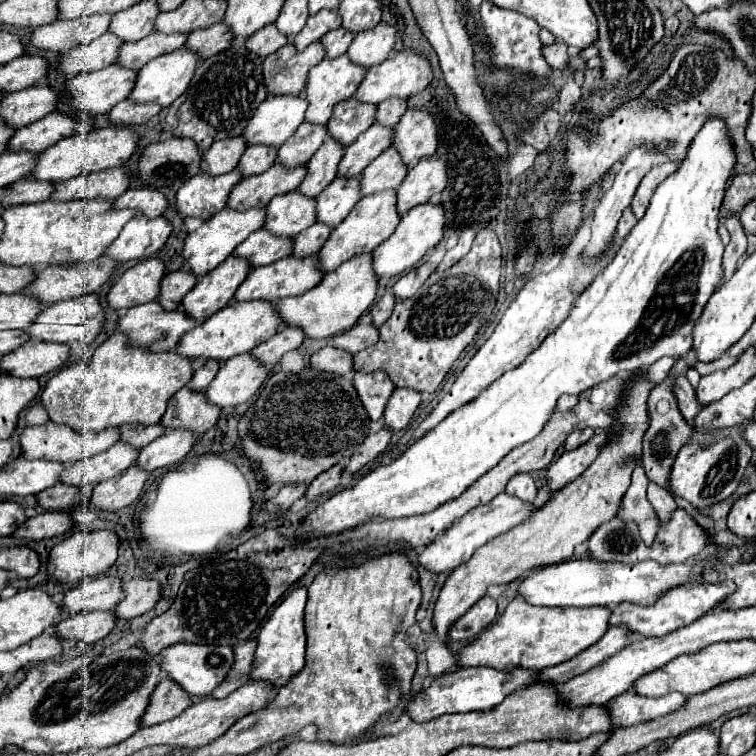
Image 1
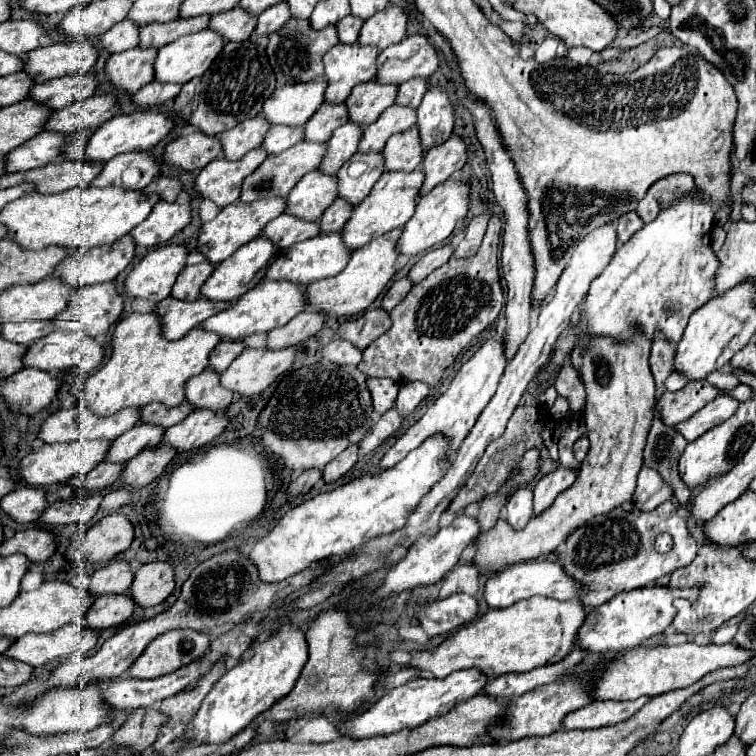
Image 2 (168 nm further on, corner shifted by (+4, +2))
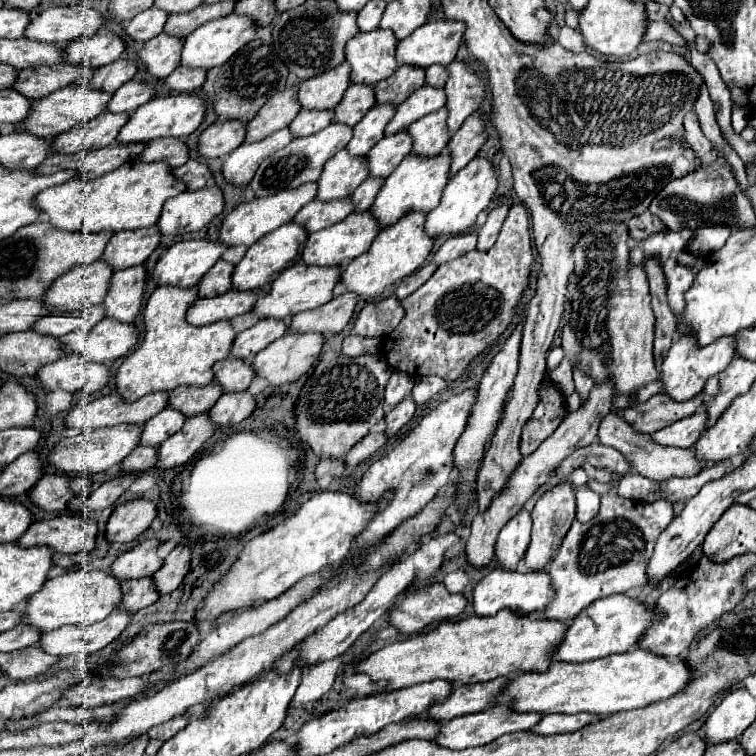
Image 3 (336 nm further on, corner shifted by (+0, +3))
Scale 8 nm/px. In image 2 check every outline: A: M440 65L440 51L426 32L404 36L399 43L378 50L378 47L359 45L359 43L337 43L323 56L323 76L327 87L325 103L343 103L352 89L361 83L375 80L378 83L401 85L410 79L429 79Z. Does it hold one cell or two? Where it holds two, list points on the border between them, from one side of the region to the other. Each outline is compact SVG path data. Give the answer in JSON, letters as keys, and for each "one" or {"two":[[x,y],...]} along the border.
{"A":{"two":[[380,50],[376,57],[376,65],[378,67],[374,76],[375,79]]}}

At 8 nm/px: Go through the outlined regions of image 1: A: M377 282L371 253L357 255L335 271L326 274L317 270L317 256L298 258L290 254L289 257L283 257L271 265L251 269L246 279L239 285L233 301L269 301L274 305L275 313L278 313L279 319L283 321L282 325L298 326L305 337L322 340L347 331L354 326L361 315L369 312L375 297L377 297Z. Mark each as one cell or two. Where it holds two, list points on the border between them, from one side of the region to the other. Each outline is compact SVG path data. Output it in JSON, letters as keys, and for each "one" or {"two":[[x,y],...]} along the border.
{"A":{"two":[[323,274],[318,282],[303,293],[285,296],[272,303]]}}

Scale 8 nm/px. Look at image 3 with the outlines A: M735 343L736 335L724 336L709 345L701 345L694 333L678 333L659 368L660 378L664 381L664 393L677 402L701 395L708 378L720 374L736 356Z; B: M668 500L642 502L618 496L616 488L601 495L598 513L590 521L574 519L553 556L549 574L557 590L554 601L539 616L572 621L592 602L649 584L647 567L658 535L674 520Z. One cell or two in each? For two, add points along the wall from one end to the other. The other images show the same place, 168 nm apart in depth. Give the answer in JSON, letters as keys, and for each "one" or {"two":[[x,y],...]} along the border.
{"A":"one","B":"one"}

